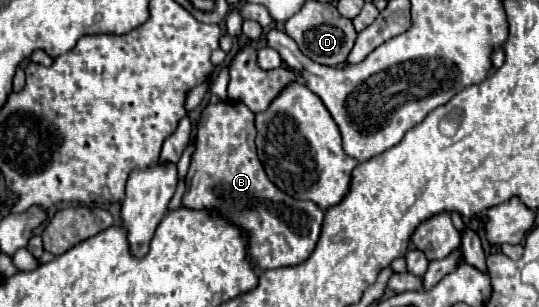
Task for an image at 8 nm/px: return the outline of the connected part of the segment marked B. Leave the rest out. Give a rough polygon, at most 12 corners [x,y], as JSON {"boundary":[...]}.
{"boundary":[[203,108],[183,208],[217,212],[255,270],[311,256],[325,212],[267,178],[255,114]]}

